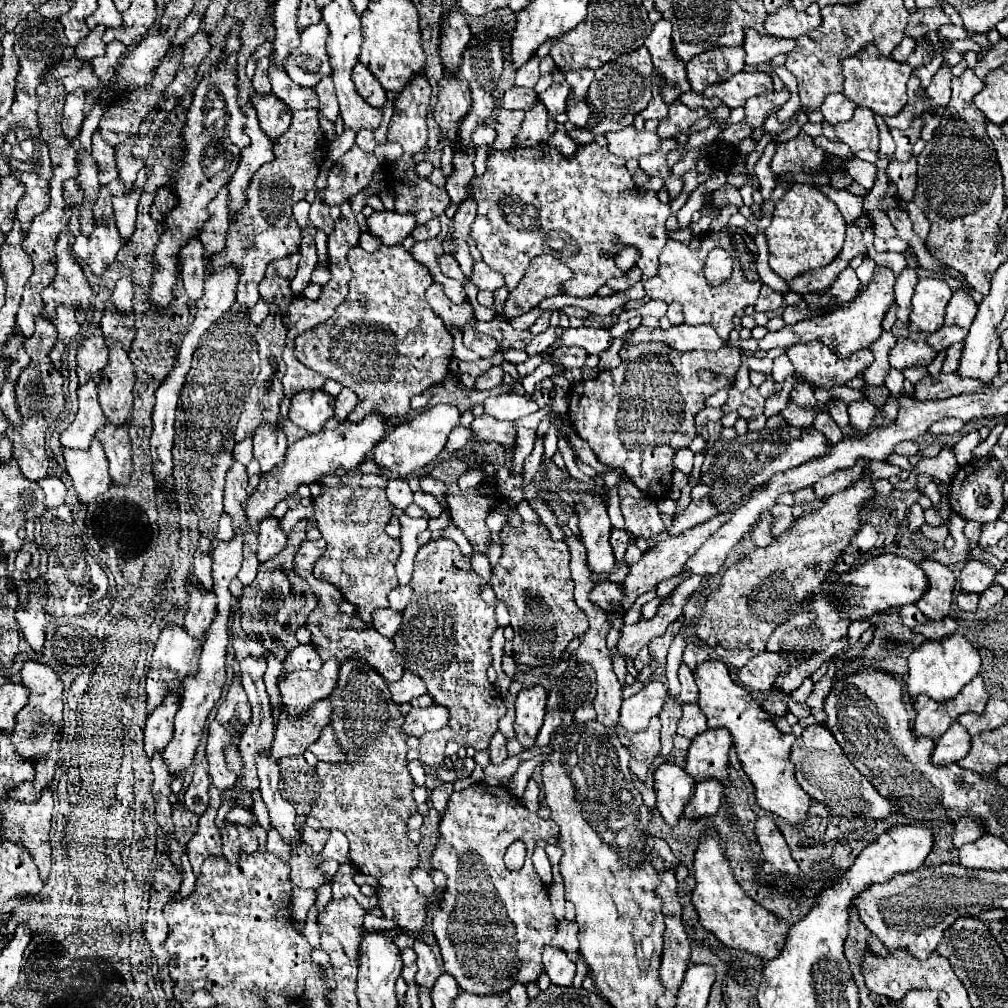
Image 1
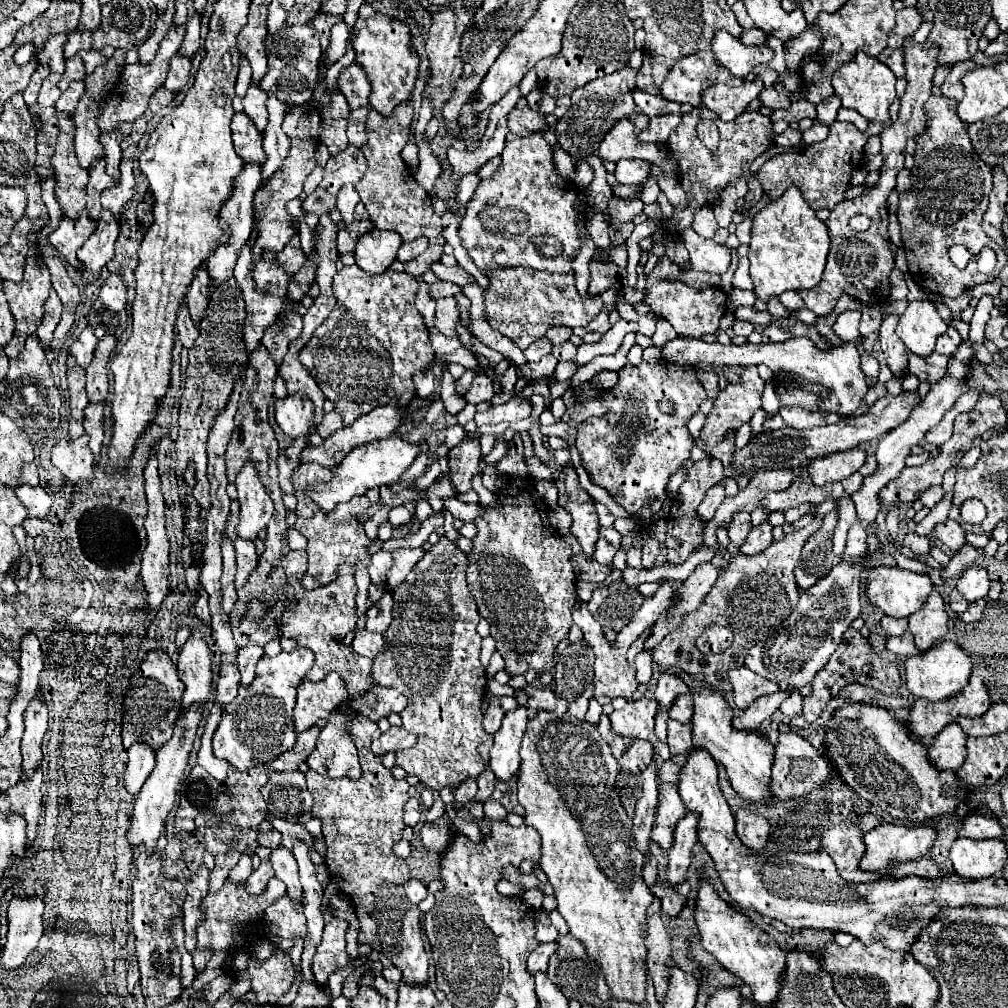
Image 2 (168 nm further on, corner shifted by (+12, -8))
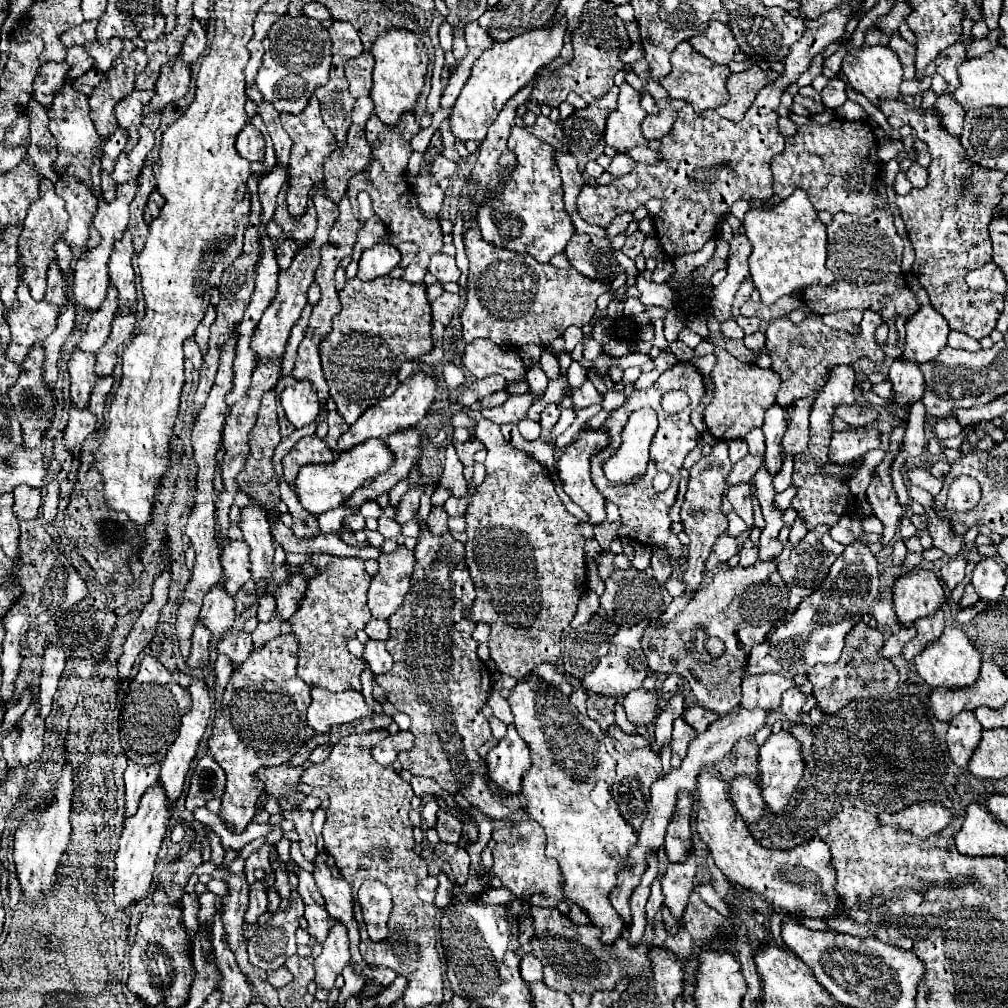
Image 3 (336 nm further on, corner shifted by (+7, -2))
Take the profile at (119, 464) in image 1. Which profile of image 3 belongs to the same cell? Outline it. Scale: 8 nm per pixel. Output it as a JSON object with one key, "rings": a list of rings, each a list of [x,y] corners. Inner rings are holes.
{"rings":[[[100,378],[92,390],[92,396],[90,396],[90,402],[88,402],[88,410],[92,414],[98,416],[98,420],[102,420],[102,412],[104,412],[104,406],[106,406],[106,398],[108,398],[108,390],[112,388],[112,382],[114,378]]]}

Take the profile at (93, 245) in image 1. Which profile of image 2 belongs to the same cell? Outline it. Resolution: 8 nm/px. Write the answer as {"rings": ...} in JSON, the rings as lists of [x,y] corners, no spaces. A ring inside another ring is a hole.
{"rings":[[[81,212],[77,216],[77,220],[71,220],[69,216],[63,214],[61,224],[57,226],[57,230],[53,230],[49,234],[49,242],[53,244],[53,248],[57,248],[65,260],[73,266],[73,268],[81,268],[81,262],[77,260],[77,250],[81,248],[81,244],[87,240],[87,236],[93,232],[93,228],[97,228],[97,222],[87,214]]]}

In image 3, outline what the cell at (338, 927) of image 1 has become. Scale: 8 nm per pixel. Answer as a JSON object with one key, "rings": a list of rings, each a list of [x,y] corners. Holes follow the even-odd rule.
{"rings":[[[336,922],[328,938],[324,940],[324,950],[322,954],[314,960],[314,970],[316,970],[316,986],[332,990],[336,976],[342,972],[342,968],[350,960],[350,950],[348,950],[348,930],[342,922]]]}

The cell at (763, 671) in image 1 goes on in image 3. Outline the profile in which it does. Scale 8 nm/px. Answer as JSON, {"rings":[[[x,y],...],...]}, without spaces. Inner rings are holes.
{"rings":[[[754,674],[742,680],[742,706],[776,710],[782,700],[782,692],[792,688],[794,682],[780,674]]]}

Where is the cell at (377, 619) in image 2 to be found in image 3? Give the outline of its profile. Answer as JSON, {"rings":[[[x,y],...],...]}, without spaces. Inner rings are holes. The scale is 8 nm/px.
{"rings":[[[372,618],[368,624],[366,624],[366,634],[368,634],[368,638],[374,638],[374,640],[386,640],[388,638],[388,630],[390,630],[390,626],[388,626],[388,622],[386,620],[378,620],[378,618]]]}

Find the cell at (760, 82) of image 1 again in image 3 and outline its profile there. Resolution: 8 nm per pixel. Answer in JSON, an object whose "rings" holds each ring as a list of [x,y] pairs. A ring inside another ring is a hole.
{"rings":[[[750,68],[746,72],[732,74],[726,84],[728,92],[730,92],[730,100],[726,104],[718,106],[716,112],[728,120],[738,122],[766,84],[770,84],[770,76],[768,76],[768,72],[764,72],[760,68]]]}

